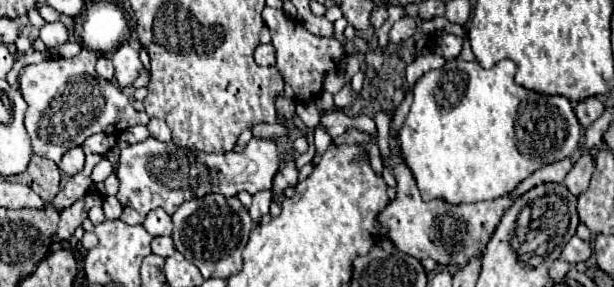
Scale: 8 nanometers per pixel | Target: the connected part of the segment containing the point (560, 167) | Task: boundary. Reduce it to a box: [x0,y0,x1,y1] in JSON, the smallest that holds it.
[510,159,572,199]

